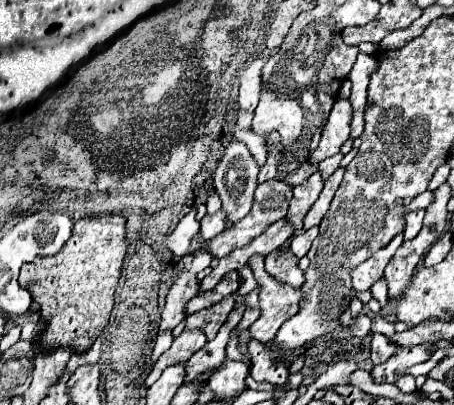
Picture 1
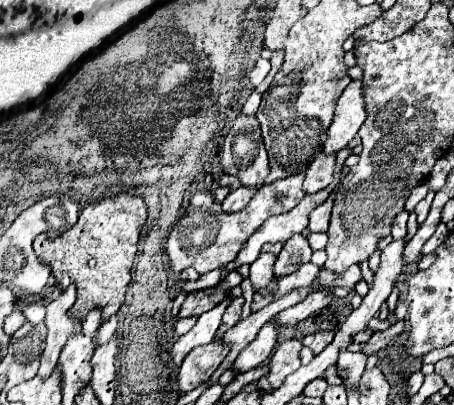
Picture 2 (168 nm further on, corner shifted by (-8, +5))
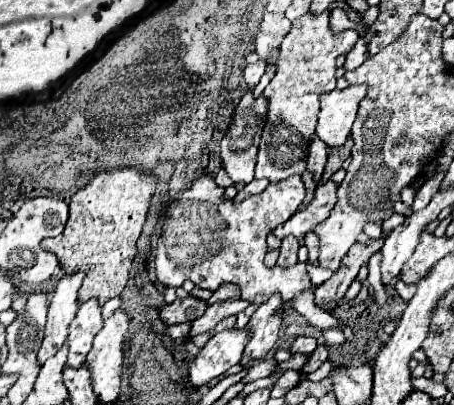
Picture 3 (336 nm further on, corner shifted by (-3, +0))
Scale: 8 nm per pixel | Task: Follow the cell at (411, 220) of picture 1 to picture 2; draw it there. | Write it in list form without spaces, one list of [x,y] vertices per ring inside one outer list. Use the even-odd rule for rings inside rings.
[[[430,190],[430,192],[428,192],[428,196],[426,196],[424,200],[420,200],[420,202],[418,202],[418,206],[414,208],[414,212],[418,214],[418,224],[422,224],[422,222],[426,220],[426,216],[428,216],[428,210],[430,210],[430,204],[432,204],[432,200],[434,200],[434,192]]]

